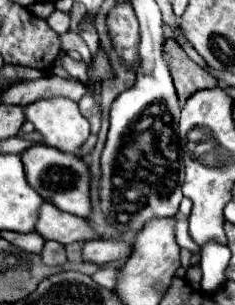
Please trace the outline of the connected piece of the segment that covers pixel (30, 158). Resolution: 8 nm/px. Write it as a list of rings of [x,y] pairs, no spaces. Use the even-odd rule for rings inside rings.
[[[35,145],[21,153],[21,161],[25,165],[25,175],[27,175],[29,185],[45,201],[51,201],[51,205],[55,205],[57,209],[61,209],[65,213],[73,213],[77,217],[91,215],[91,211],[93,211],[93,207],[91,207],[91,171],[83,159],[63,153],[59,149]]]

